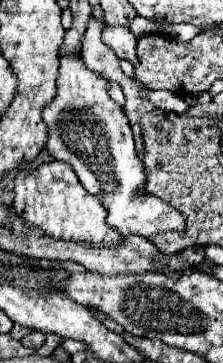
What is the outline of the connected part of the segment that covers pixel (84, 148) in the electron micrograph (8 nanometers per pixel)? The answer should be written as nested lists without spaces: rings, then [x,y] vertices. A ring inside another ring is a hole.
[[[72,53],[60,55],[60,69],[54,101],[44,109],[44,121],[48,125],[48,141],[44,151],[60,159],[76,171],[84,189],[100,199],[108,211],[108,223],[122,235],[150,237],[160,231],[182,231],[184,217],[170,209],[156,197],[138,195],[144,187],[144,165],[136,155],[132,129],[124,115],[124,109],[108,95],[108,81],[96,71],[88,69],[80,57]]]

